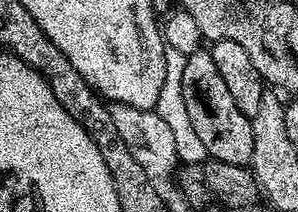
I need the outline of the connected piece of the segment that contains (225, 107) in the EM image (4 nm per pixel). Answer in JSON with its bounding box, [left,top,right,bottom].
[183,48,253,165]

